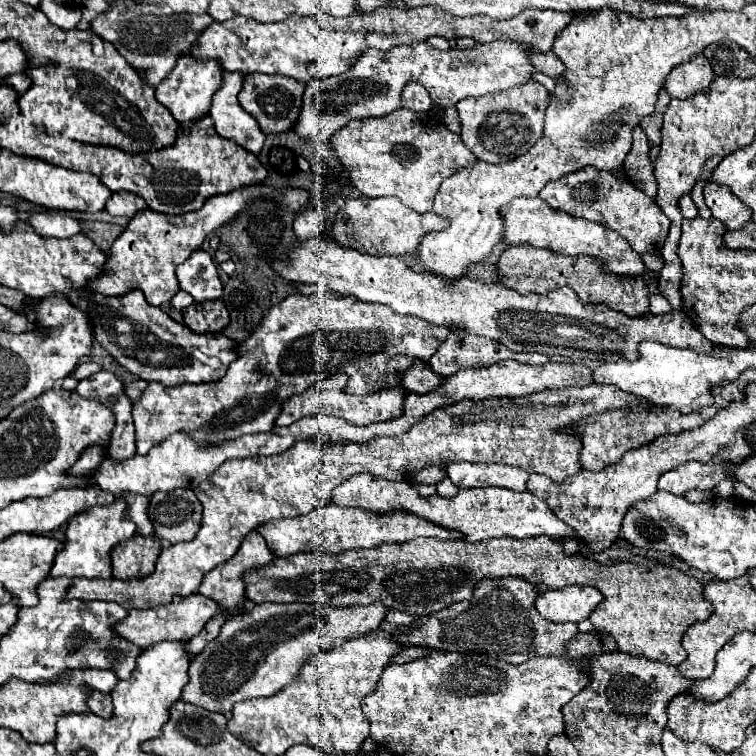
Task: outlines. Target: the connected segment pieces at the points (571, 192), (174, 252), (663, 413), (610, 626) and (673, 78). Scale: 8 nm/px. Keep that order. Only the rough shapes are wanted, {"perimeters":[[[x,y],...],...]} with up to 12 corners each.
{"perimeters":[[[598,169],[550,181],[552,209],[602,223],[636,253],[670,229],[654,199]],[[242,187],[202,209],[136,213],[90,289],[140,289],[154,307],[176,293],[176,267],[252,199],[300,211],[310,193]],[[614,409],[564,433],[582,441],[580,465],[602,471],[660,435],[704,425],[720,409]],[[548,537],[412,539],[244,573],[254,603],[428,615],[476,579],[592,585],[620,651],[680,665],[712,615],[684,571]],[[700,53],[672,69],[670,97],[706,93],[714,71]]]}

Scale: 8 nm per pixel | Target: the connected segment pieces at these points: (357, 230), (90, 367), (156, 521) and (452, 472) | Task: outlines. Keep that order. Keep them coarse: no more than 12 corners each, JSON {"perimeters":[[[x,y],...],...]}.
{"perimeters":[[[354,197],[332,239],[368,255],[414,253],[446,229],[396,197]],[[82,361],[74,377],[86,379],[102,369],[94,361]],[[192,489],[154,493],[148,517],[168,541],[192,541],[202,505]],[[450,463],[460,489],[498,485],[526,491],[524,469],[498,463]]]}

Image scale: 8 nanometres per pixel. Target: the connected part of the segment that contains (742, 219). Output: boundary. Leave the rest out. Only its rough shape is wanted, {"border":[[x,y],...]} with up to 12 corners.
{"border":[[706,183],[704,201],[728,229],[752,217],[726,185]]}

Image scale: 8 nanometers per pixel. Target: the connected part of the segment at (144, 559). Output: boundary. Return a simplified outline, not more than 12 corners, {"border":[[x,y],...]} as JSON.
{"border":[[134,535],[110,551],[112,577],[154,571],[160,539]]}

